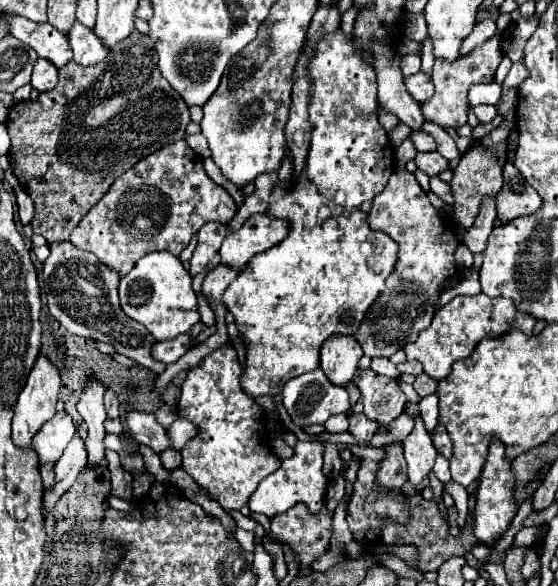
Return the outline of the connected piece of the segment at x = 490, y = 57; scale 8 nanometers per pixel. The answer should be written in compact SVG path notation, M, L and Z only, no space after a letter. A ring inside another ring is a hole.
M495 35L489 41L485 41L481 47L471 51L467 57L459 57L453 63L445 61L445 59L435 59L433 73L431 73L433 75L433 83L435 83L435 97L421 105L423 117L427 121L443 127L443 129L447 129L447 127L459 129L461 125L465 125L467 123L467 107L469 107L469 101L467 101L469 85L485 83L485 81L493 79L495 69L501 63L501 57L503 55L501 55L501 49L499 49L499 37Z

